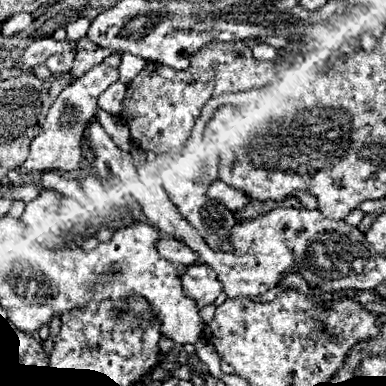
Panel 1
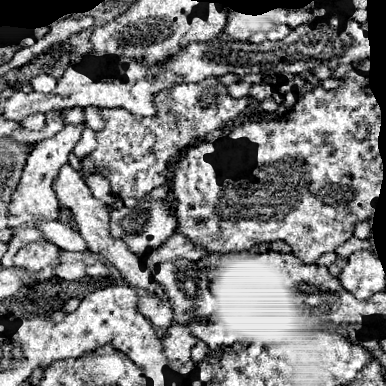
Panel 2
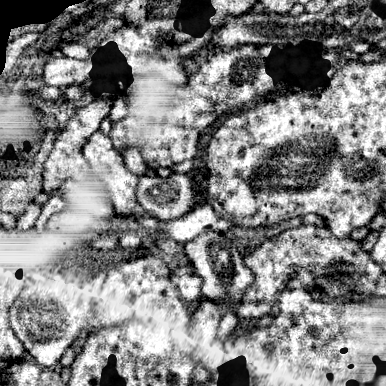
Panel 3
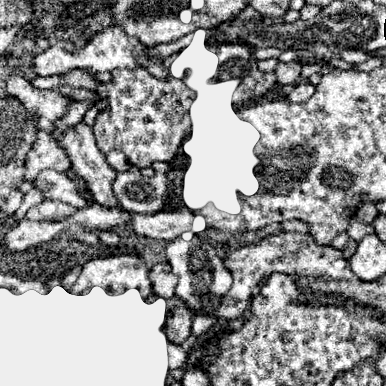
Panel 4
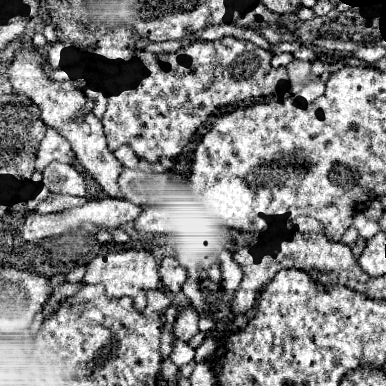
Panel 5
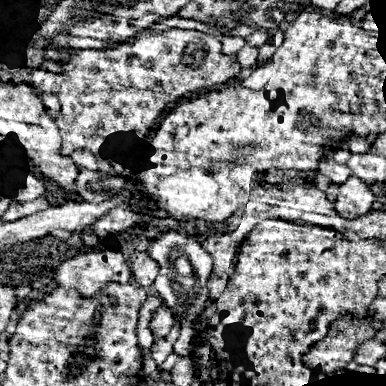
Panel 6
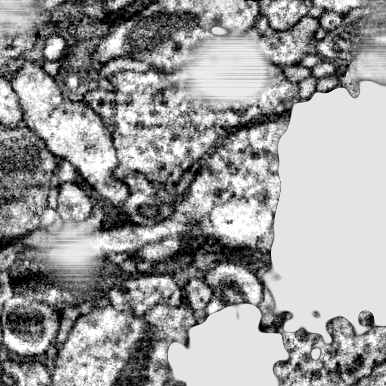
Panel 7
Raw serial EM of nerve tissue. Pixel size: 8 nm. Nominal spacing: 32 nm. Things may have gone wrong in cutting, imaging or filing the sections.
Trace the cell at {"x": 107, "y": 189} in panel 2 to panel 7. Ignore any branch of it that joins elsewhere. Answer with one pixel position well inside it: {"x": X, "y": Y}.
{"x": 137, "y": 183}

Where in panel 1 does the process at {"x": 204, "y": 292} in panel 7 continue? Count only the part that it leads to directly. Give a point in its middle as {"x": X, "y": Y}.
{"x": 181, "y": 255}

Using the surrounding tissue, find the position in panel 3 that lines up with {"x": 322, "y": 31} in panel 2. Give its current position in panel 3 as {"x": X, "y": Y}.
{"x": 358, "y": 6}

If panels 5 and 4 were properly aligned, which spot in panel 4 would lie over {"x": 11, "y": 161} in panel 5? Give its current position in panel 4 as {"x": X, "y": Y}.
{"x": 2, "y": 167}

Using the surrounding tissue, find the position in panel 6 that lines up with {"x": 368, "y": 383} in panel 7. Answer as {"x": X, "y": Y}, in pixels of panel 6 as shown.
{"x": 325, "y": 344}

